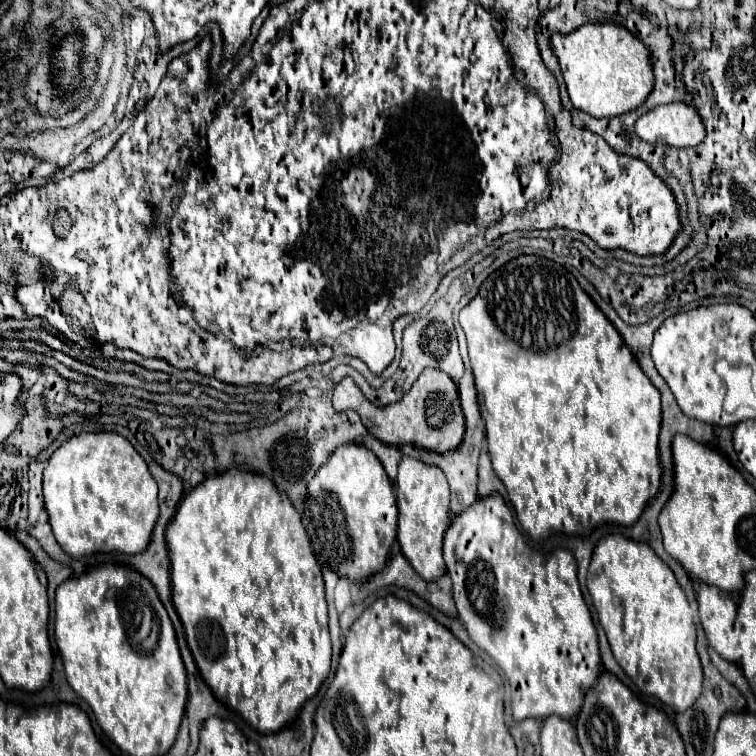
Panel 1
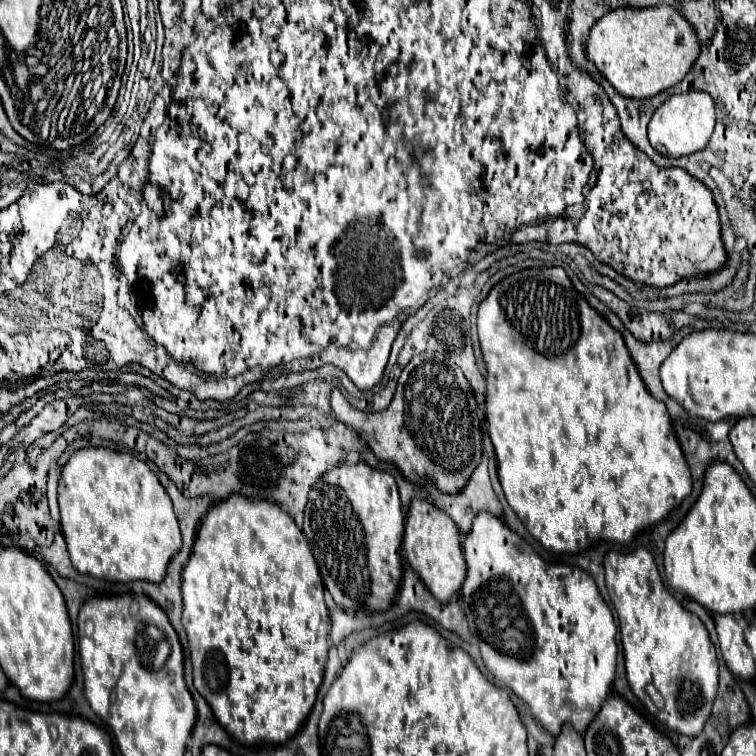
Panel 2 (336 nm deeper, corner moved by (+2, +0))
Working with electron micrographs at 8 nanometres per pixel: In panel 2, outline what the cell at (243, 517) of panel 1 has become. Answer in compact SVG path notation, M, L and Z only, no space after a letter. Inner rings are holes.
M232 495L226 501L220 501L218 505L212 505L202 519L202 525L198 529L198 537L194 541L192 553L188 563L182 569L182 599L184 599L184 613L182 613L182 625L188 635L190 643L190 657L192 657L192 679L198 693L206 699L206 703L212 707L218 723L240 743L254 745L254 743L274 743L282 745L286 743L298 729L300 723L308 717L318 687L322 683L324 665L328 657L328 607L324 601L324 585L318 571L318 565L312 557L312 551L308 547L308 541L300 527L294 523L294 519L280 509L280 505L262 501L262 499L248 499L242 495Z

